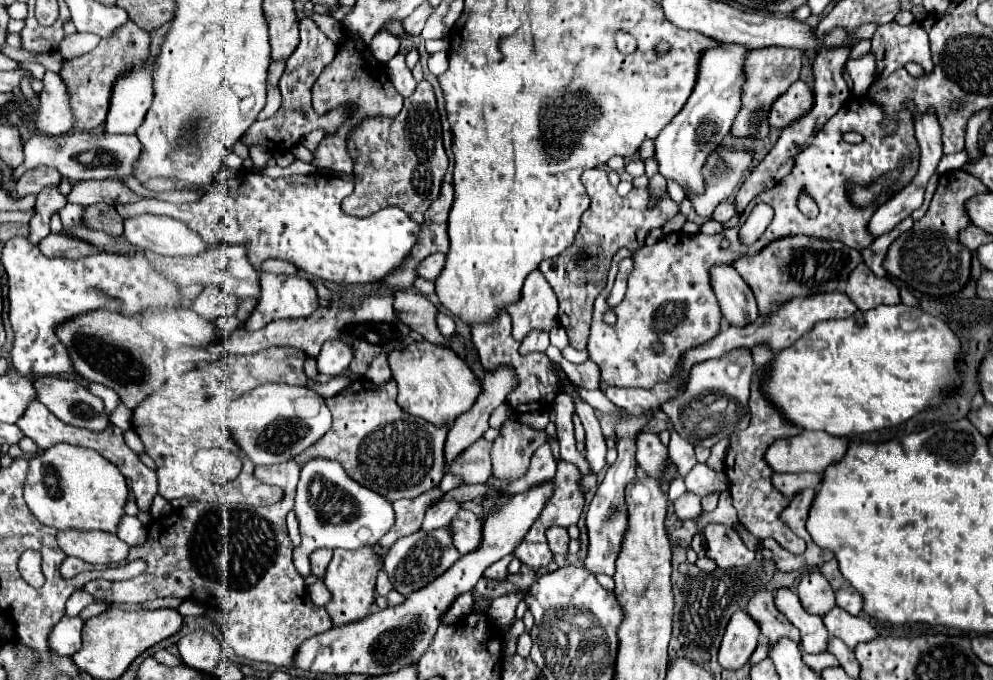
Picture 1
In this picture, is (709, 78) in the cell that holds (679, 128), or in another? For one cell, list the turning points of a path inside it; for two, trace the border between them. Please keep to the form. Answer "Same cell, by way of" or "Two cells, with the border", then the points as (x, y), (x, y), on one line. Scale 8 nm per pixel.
Same cell, by way of (691, 103)

